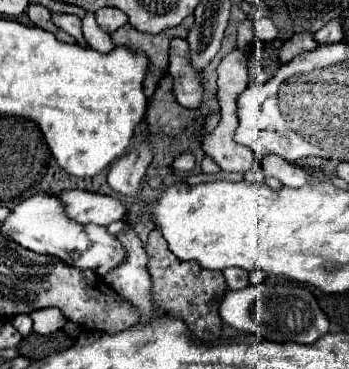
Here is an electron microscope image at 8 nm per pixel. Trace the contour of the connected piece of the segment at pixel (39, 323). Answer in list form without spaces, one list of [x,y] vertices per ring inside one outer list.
[[[38,309],[30,313],[30,319],[34,321],[34,331],[38,335],[50,335],[54,331],[58,331],[66,319],[62,317],[62,313],[58,309]]]

